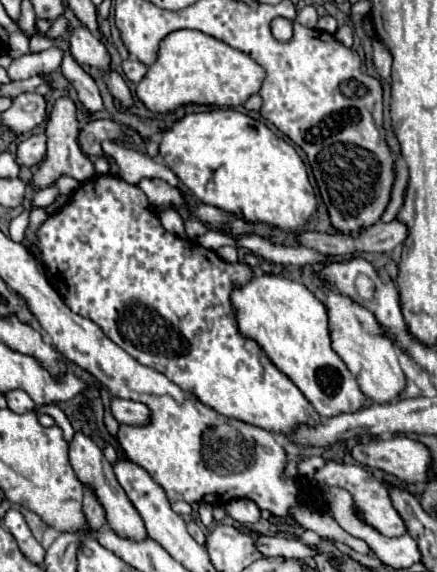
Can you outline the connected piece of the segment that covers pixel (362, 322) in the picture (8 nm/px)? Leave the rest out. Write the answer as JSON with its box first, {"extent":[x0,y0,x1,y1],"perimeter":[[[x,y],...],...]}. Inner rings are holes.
{"extent":[328,293,406,403],"perimeter":[[[328,293],[328,317],[330,317],[330,333],[332,333],[332,347],[348,365],[350,373],[356,377],[362,393],[372,399],[374,403],[390,403],[398,399],[398,395],[406,387],[406,375],[398,363],[396,349],[390,339],[386,339],[384,331],[378,327],[374,315],[354,303],[350,297],[340,293]]]}

